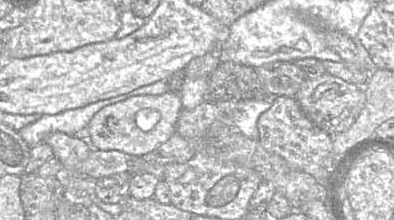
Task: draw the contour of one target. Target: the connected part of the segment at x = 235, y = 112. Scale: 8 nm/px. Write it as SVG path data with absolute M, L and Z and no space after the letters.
M245 99L240 101L215 102L215 104L223 113L231 117L234 126L243 135L252 140L258 140L258 118L271 107L272 102L272 99Z

